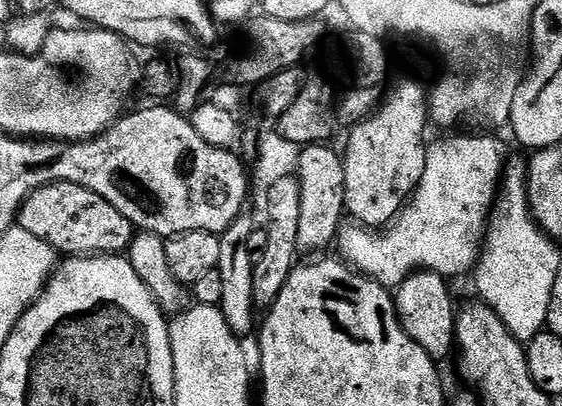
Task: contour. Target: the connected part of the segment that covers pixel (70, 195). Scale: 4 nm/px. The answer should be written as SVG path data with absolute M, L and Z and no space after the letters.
M48 182L35 192L31 192L31 196L27 196L21 211L17 214L16 225L31 232L31 236L39 236L39 240L51 244L51 248L61 256L121 256L133 245L135 233L131 220L127 220L123 212L119 212L119 208L107 204L103 196L70 182Z

